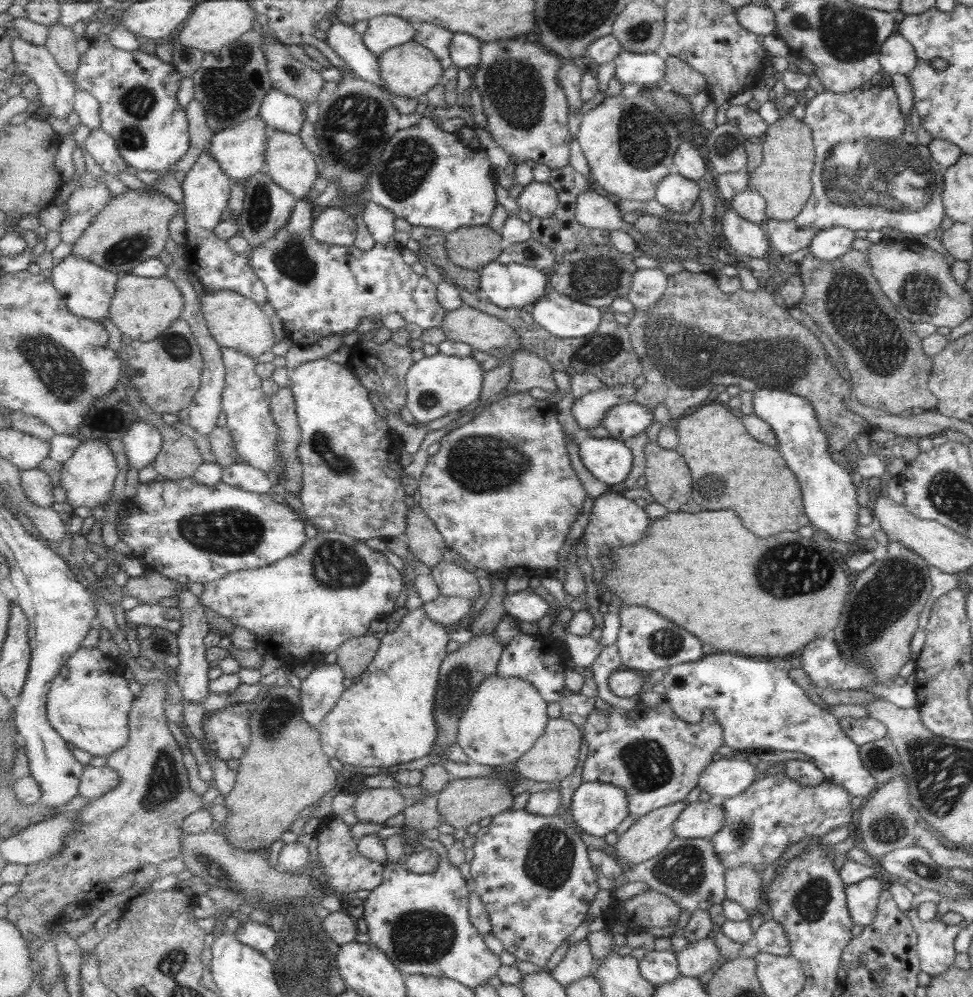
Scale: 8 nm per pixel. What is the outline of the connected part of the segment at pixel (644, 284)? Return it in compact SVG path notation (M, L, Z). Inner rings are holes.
M651 265L637 270L633 278L632 291L628 294L636 310L649 312L655 304L660 302L667 288L667 275L663 269Z

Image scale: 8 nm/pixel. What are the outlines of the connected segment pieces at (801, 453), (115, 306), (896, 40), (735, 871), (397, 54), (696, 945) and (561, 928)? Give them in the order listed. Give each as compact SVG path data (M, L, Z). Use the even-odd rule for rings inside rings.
M761 388L753 394L752 413L771 428L776 448L800 488L809 526L827 533L830 540L851 545L857 542L854 535L858 523L856 492L846 470L831 460L826 433L817 421L811 404L801 396L777 389Z
M131 272L118 279L109 317L121 333L133 340L151 342L181 318L184 308L185 299L181 289L167 275L145 278Z
M891 33L881 44L877 58L880 69L889 75L909 73L915 65L913 48L900 34Z
M737 865L737 867L728 869L724 874L724 897L729 901L741 904L748 913L748 919L757 914L760 907L761 875L751 865Z
M415 39L407 44L390 48L383 55L379 56L381 66L381 77L389 91L411 98L419 98L421 94L427 94L440 82L444 82L441 62L429 47L421 44Z
M706 937L689 943L677 953L680 961L680 974L703 978L720 963L720 953L713 939Z
M526 808L502 812L492 817L492 822L475 834L474 857L470 873L476 892L485 902L492 934L500 940L504 951L518 960L532 962L540 967L549 964L555 950L571 936L587 917L587 912L597 896L597 872L589 860L589 847L581 834L575 832L560 815L543 816Z

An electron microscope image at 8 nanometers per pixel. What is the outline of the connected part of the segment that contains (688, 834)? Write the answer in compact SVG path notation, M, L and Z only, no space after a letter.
M716 800L694 801L676 822L677 837L709 839L724 826L724 808Z

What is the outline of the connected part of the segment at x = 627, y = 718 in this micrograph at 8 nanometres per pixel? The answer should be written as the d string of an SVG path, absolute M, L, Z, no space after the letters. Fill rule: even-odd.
M639 699L633 710L611 704L605 710L595 708L585 722L583 733L588 744L588 754L582 766L581 780L624 788L629 795L629 812L636 819L685 800L689 796L689 790L699 782L700 772L713 762L711 756L719 746L724 745L724 731L711 710L703 709L699 722L689 723L673 711L673 705L667 700L659 707L651 707Z

